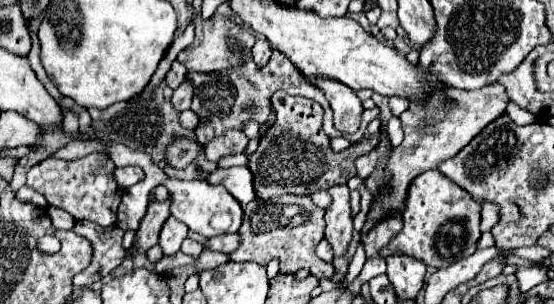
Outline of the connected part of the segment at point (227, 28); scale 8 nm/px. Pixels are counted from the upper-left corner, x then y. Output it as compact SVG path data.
M196 17L194 23L196 23L196 39L190 47L186 47L178 55L178 61L186 65L188 71L214 73L214 71L224 71L230 67L242 67L248 59L252 59L252 47L256 43L256 33L248 29L246 25L240 25L232 19L222 19L222 17L210 17L206 21Z

